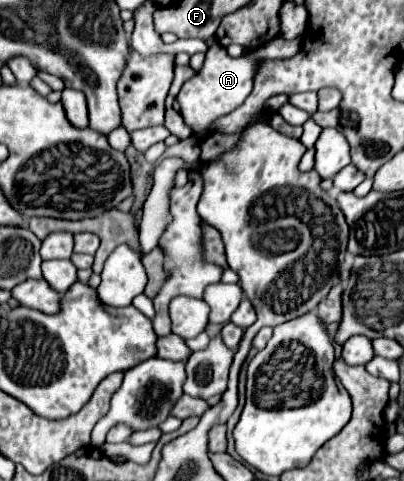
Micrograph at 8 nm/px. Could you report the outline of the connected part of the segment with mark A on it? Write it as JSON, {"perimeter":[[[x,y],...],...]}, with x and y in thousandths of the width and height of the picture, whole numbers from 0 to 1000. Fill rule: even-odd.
{"perimeter":[[[686,79],[686,83],[671,83],[656,96],[646,96],[636,108],[601,112],[597,121],[572,121],[562,112],[562,104],[547,91],[532,87],[512,104],[512,121],[507,121],[507,133],[502,133],[502,170],[498,170],[498,146],[493,146],[473,166],[463,166],[453,175],[448,191],[438,195],[438,208],[448,216],[448,241],[453,241],[458,258],[468,258],[483,279],[493,279],[493,274],[512,270],[527,249],[537,249],[542,241],[557,241],[572,229],[582,229],[592,216],[601,216],[601,208],[626,187],[631,129],[646,125],[646,121],[715,121],[740,104],[740,91],[745,91],[740,83],[745,79],[730,79],[730,83]]]}

